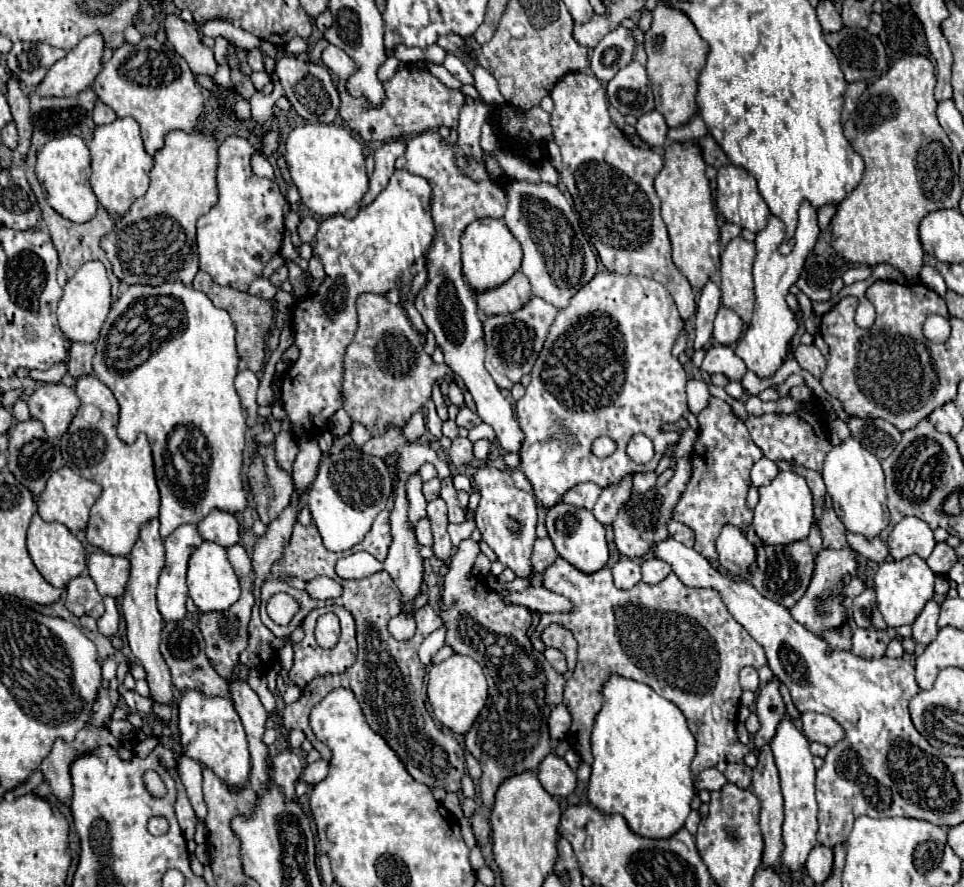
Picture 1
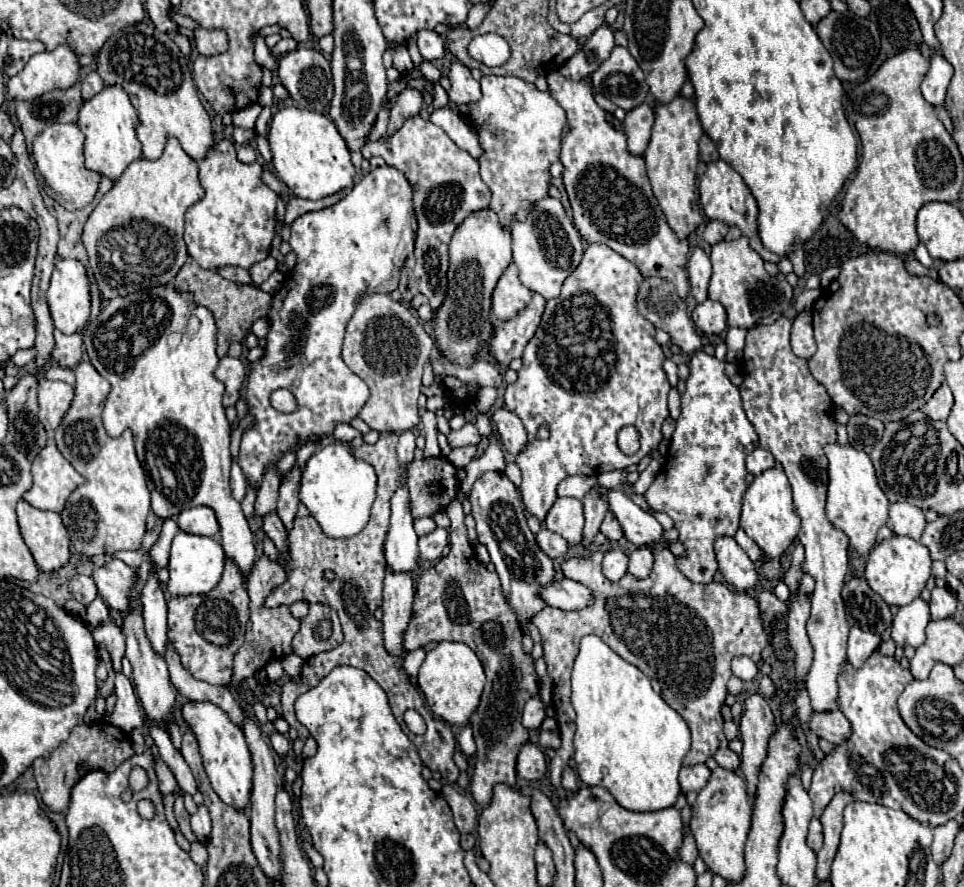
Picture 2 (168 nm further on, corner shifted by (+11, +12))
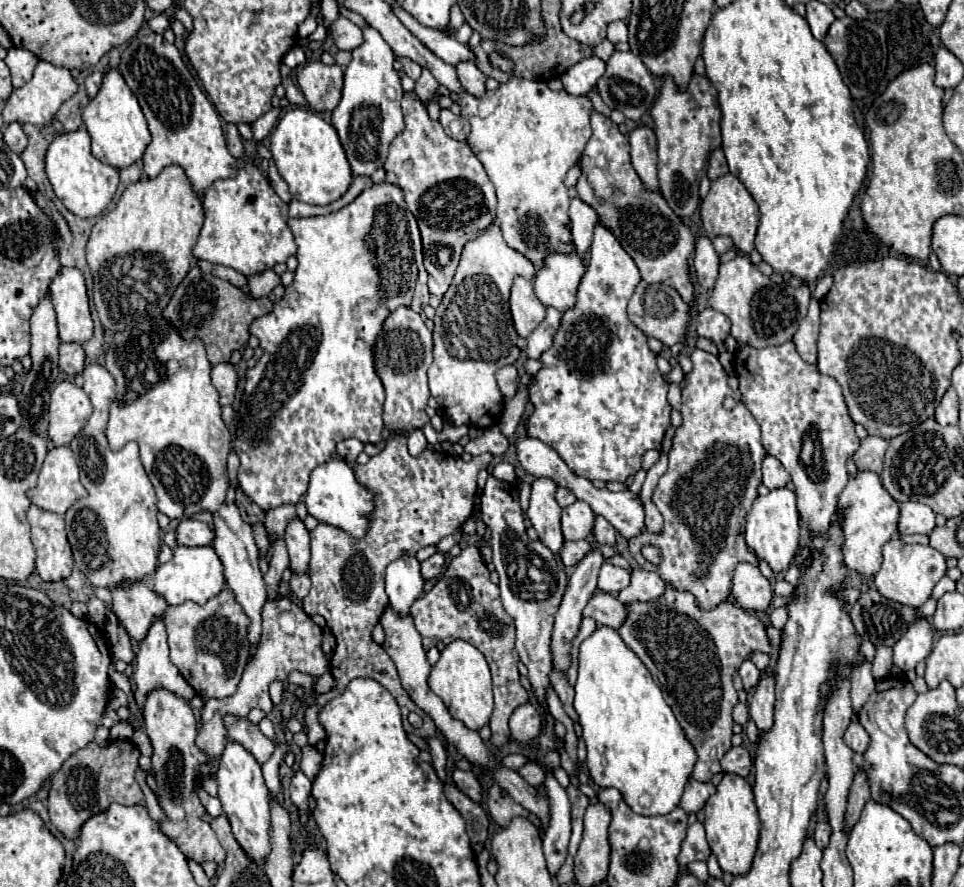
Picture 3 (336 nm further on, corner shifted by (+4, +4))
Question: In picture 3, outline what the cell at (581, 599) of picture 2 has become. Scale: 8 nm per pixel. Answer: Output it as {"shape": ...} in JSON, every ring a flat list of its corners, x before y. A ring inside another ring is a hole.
{"shape":[[595,592,583,610,583,618,593,618,599,626,619,628,625,620,625,604,605,592]]}

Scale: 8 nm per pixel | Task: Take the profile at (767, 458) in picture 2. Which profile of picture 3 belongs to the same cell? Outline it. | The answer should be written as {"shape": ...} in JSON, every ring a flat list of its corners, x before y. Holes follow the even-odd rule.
{"shape":[[765,456,765,460,763,460,763,484,769,490,775,490,775,488,787,486,789,480,791,478,785,472,785,468,781,466,781,462,777,458,773,458,773,456]]}

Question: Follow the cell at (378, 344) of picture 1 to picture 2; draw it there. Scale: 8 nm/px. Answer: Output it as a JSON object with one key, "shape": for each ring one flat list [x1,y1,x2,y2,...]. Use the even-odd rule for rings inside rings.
{"shape":[[370,294,364,296,348,322,344,348,344,362,354,374,358,374,370,388,370,398,360,412,360,418,380,434,384,432,404,432,412,430,420,422,418,414,418,396,422,368,432,358,436,376,458,376,464,382,476,382,478,386,502,386,502,376,496,364,476,362,470,368,458,364,442,364,438,360,438,346,426,334,414,310,392,300,388,294]]}

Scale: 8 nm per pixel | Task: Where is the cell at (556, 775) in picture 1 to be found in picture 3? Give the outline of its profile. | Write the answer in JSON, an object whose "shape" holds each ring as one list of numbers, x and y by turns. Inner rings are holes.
{"shape":[[527,762,519,768,519,774,525,778,525,782,529,782,531,786,541,786,545,782,545,770,535,764,535,762]]}

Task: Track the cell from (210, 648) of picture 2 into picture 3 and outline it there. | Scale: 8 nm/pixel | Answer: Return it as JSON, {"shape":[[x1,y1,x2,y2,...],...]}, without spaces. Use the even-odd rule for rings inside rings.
{"shape":[[223,588,203,606,195,602,169,606,163,622,169,636,171,662,179,668,181,676,195,688,195,692,203,700,231,696,237,690,237,684,249,660,249,618,243,612,241,604,235,600,233,592,229,588]]}

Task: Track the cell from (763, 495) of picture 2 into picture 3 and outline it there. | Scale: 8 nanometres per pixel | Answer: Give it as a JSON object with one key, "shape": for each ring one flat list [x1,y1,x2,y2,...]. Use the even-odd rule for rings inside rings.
{"shape":[[787,486,771,490,767,496,757,496,751,512,745,518,747,546,759,554,773,572,785,572,799,548,799,514,795,508,795,492]]}

